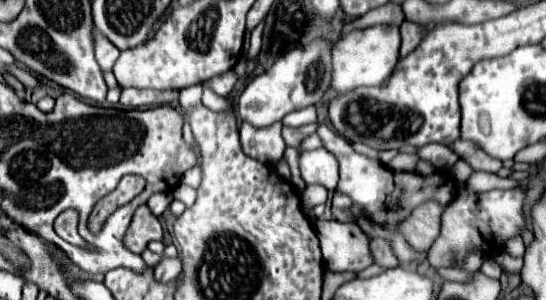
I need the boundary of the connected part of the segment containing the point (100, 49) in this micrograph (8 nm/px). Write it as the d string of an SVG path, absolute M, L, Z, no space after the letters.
M93 28L93 42L95 42L95 58L101 66L101 70L107 72L119 58L119 50L97 28Z

